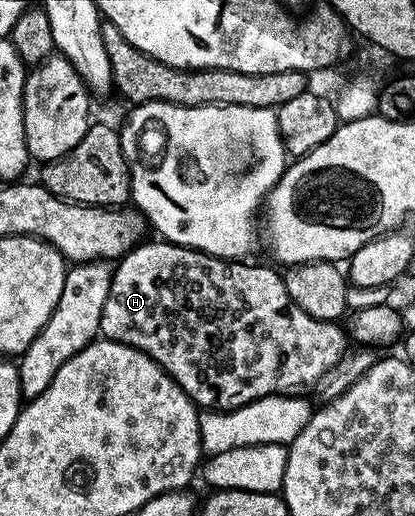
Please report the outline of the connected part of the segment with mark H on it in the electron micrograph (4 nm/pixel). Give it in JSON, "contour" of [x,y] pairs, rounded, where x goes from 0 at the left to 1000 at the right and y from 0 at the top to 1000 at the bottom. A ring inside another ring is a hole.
{"contour":[[[345,467],[282,502],[272,517],[270,550],[260,558],[260,581],[251,581],[251,605],[241,612],[241,647],[248,657],[308,667],[347,682],[366,698],[376,698],[376,705],[386,705],[386,713],[395,713],[395,721],[405,721],[405,729],[414,729],[414,736],[434,744],[439,758],[465,775],[470,787],[499,795],[554,797],[651,766],[728,767],[740,762],[735,756],[752,754],[831,690],[834,663],[839,665],[836,641],[831,638],[824,641],[814,624],[783,624],[742,612],[742,605],[733,605],[733,597],[716,593],[704,574],[694,574],[689,541],[677,529],[667,531],[658,523],[663,521],[658,514],[600,516],[600,506],[593,504],[516,500],[506,492],[489,492],[482,484],[458,484],[451,477],[429,477],[419,469],[378,467],[352,471]]]}

